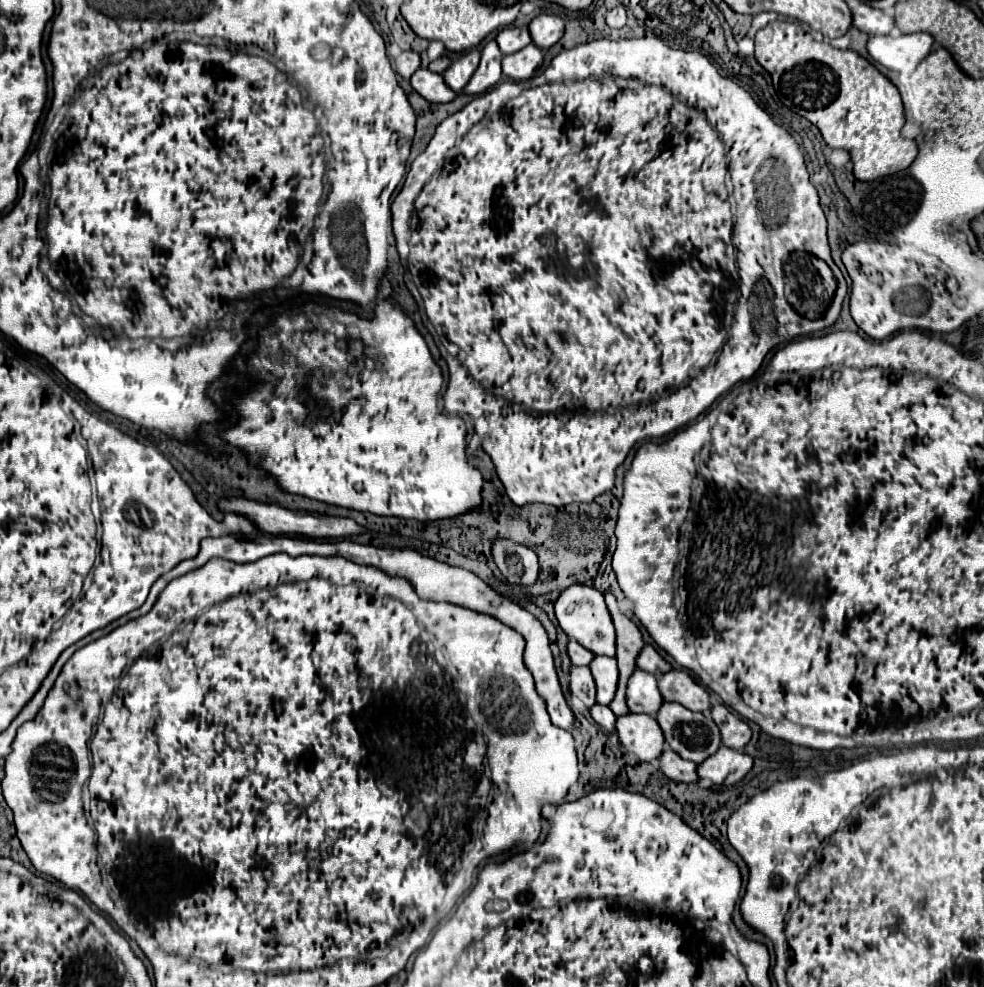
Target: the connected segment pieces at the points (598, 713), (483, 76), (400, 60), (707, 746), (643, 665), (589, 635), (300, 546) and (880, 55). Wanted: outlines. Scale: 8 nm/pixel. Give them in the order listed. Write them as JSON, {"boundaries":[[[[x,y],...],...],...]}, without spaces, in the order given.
{"boundaries":[[[[593,704],[593,706],[589,708],[589,714],[591,714],[591,718],[593,718],[599,726],[607,728],[609,732],[613,732],[613,728],[615,728],[615,714],[613,714],[607,706]]],[[[489,40],[481,52],[479,68],[475,70],[469,84],[463,88],[463,94],[479,96],[493,88],[501,80],[501,50],[495,40]]],[[[401,52],[395,60],[395,72],[403,78],[411,78],[411,74],[419,68],[421,58],[417,52]]],[[[663,702],[659,712],[655,714],[655,720],[663,730],[667,746],[673,752],[677,752],[681,758],[691,760],[695,764],[703,762],[703,758],[709,758],[711,754],[715,754],[715,750],[721,746],[721,736],[719,736],[715,722],[701,712],[691,712],[689,708],[681,706],[679,702]]],[[[645,644],[645,646],[641,648],[641,652],[639,652],[635,664],[637,664],[637,668],[647,670],[647,672],[653,674],[655,678],[659,678],[659,676],[665,674],[667,670],[671,670],[669,662],[665,662],[665,660],[659,656],[659,652],[657,652],[651,644]]],[[[585,584],[569,586],[555,600],[555,616],[559,620],[559,626],[565,630],[569,638],[579,640],[581,646],[585,646],[593,654],[615,656],[615,628],[613,628],[609,610],[605,606],[603,594],[599,590],[585,586]]],[[[229,534],[229,536],[219,536],[219,538],[205,538],[205,540],[201,542],[199,554],[197,554],[195,558],[191,558],[191,560],[183,560],[183,562],[177,564],[173,570],[169,570],[167,574],[163,574],[163,576],[155,582],[155,586],[151,586],[151,592],[149,592],[145,604],[143,604],[139,610],[133,610],[133,612],[125,614],[123,620],[127,622],[127,620],[131,620],[131,618],[137,618],[137,616],[147,614],[149,608],[155,604],[159,592],[161,592],[173,578],[179,578],[179,576],[183,576],[183,574],[187,574],[187,572],[191,572],[191,570],[203,566],[203,564],[209,562],[211,558],[225,558],[225,560],[233,560],[233,562],[255,562],[255,560],[259,560],[259,558],[265,558],[265,556],[277,554],[277,552],[285,552],[285,554],[289,554],[289,556],[303,556],[303,554],[307,554],[307,544],[309,544],[309,542],[305,542],[305,538],[299,538],[299,536],[293,536],[293,538],[291,538],[291,536],[267,536],[267,534],[257,534],[257,536],[253,536],[253,538],[237,538],[237,536],[231,536],[231,534]]],[[[927,32],[893,36],[871,36],[867,42],[867,52],[873,60],[889,70],[911,74],[919,62],[931,52],[933,38]]]]}

